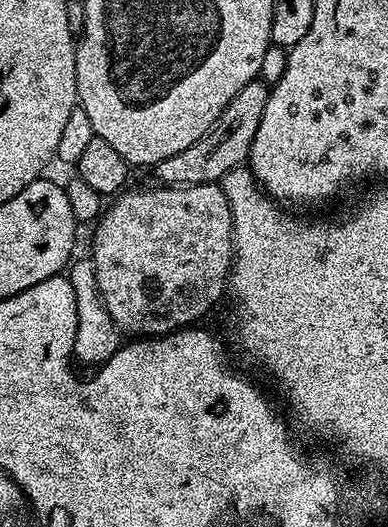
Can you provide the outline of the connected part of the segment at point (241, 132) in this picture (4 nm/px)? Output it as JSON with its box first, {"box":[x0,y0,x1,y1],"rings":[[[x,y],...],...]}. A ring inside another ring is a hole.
{"box":[155,79,270,185],"rings":[[[260,79],[247,83],[247,87],[227,103],[208,135],[191,143],[187,151],[179,151],[179,155],[171,155],[171,159],[163,159],[155,166],[156,180],[162,185],[211,185],[225,178],[227,171],[244,166],[255,131],[259,131],[259,123],[263,123],[269,91],[270,86]]]}

